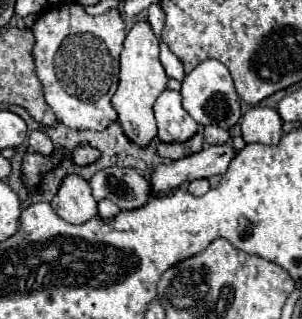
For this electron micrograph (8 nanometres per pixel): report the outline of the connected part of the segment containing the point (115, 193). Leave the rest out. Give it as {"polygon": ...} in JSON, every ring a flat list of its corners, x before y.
{"polygon":[[107,167,103,171,97,171,89,185,97,201,109,199,121,211,139,209,153,195,149,181,141,177,135,169,127,167]]}

